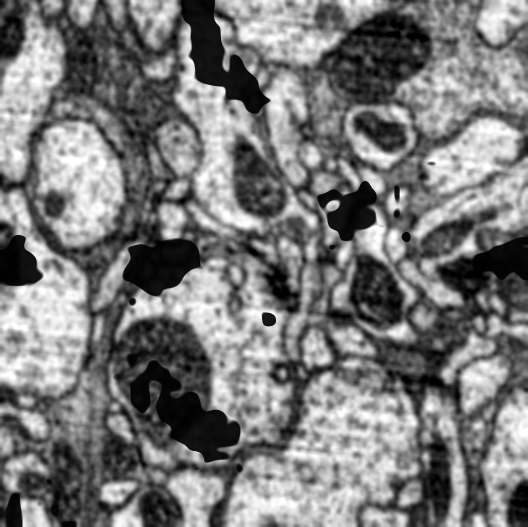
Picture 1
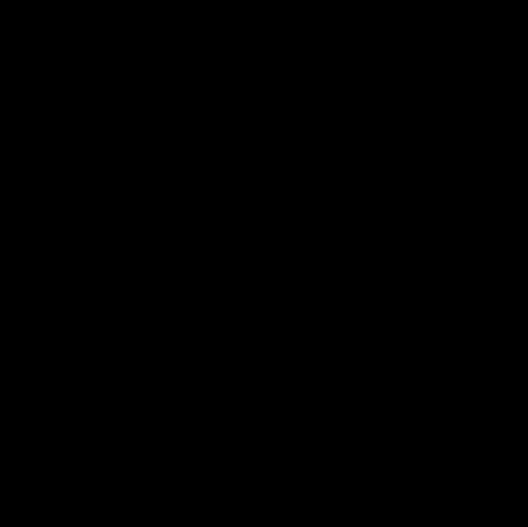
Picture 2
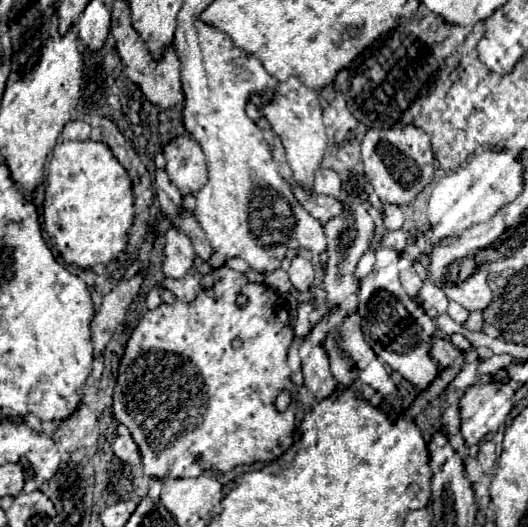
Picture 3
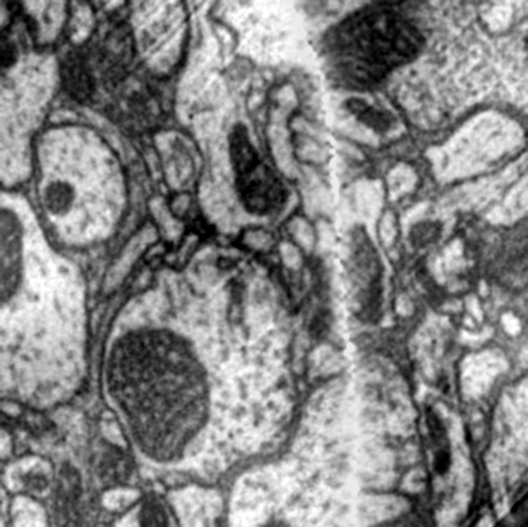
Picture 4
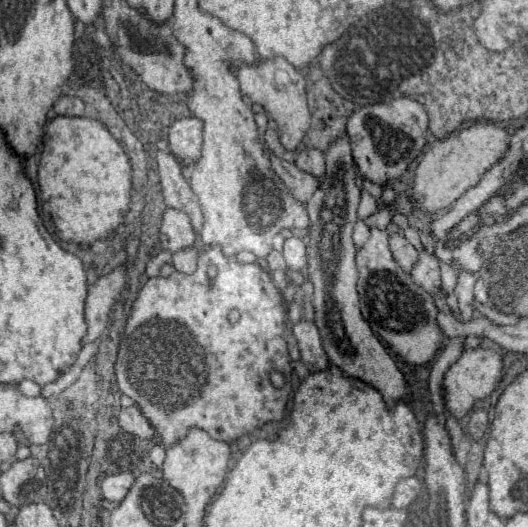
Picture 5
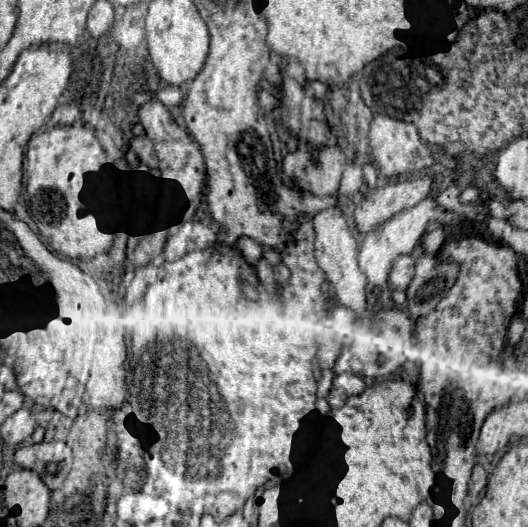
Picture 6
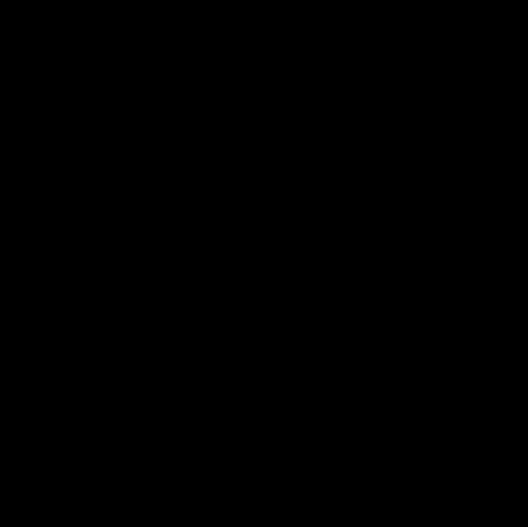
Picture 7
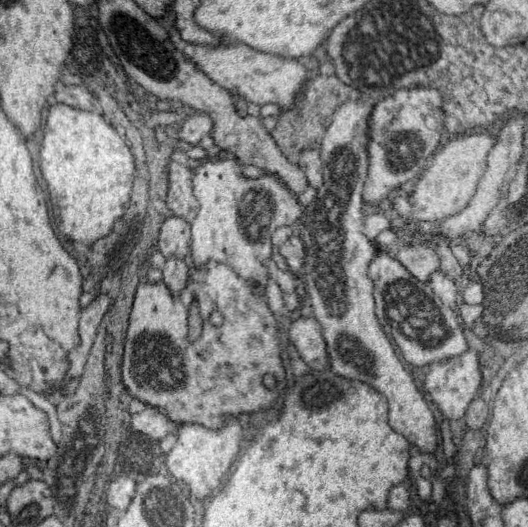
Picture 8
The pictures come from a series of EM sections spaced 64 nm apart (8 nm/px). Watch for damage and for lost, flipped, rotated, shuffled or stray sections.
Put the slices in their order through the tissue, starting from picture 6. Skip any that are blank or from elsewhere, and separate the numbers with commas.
6, 4, 1, 3, 5, 8

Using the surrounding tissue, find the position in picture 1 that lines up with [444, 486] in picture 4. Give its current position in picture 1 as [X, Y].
[440, 500]

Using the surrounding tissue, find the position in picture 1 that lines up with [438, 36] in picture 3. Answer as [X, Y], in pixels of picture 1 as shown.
[432, 15]

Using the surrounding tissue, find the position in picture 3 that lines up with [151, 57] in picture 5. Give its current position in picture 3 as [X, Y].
[154, 75]

